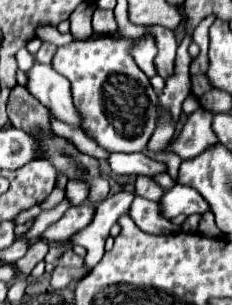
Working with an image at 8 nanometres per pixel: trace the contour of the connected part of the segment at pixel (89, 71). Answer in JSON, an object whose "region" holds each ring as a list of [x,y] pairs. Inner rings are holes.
{"region":[[[99,35],[71,41],[57,49],[51,65],[69,79],[73,103],[83,115],[83,131],[105,151],[137,153],[143,151],[157,119],[157,93],[149,77],[137,67],[131,49],[139,39]]]}

